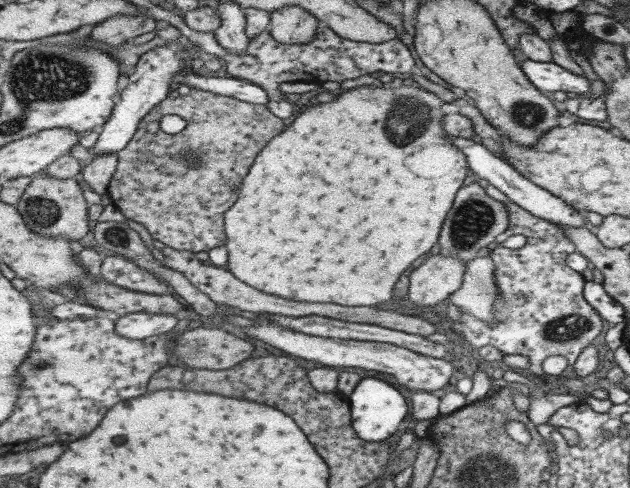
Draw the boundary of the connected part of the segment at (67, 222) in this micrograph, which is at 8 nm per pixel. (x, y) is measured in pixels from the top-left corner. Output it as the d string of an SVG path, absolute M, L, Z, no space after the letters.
M43 170L35 175L33 182L22 196L17 209L25 217L25 221L33 232L41 236L63 236L70 242L84 238L90 232L88 226L88 200L84 198L82 186L78 186L78 177L54 178Z

